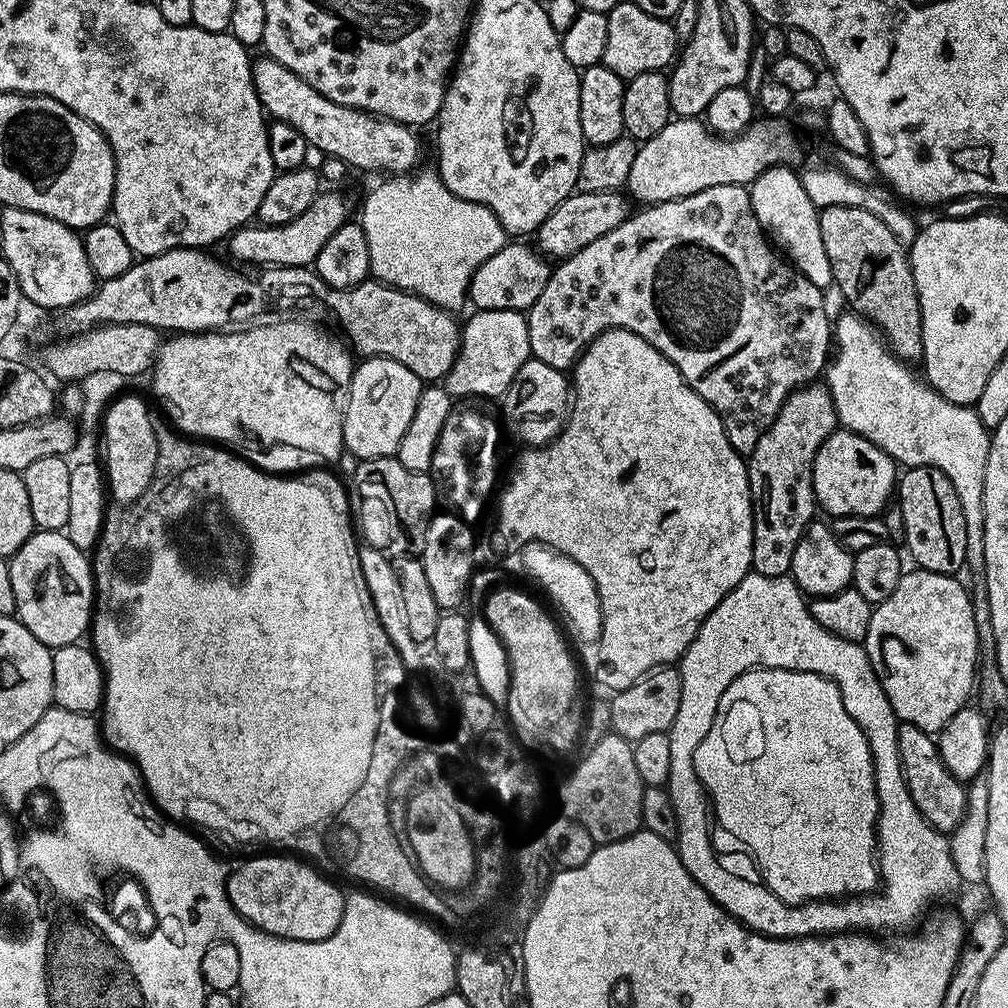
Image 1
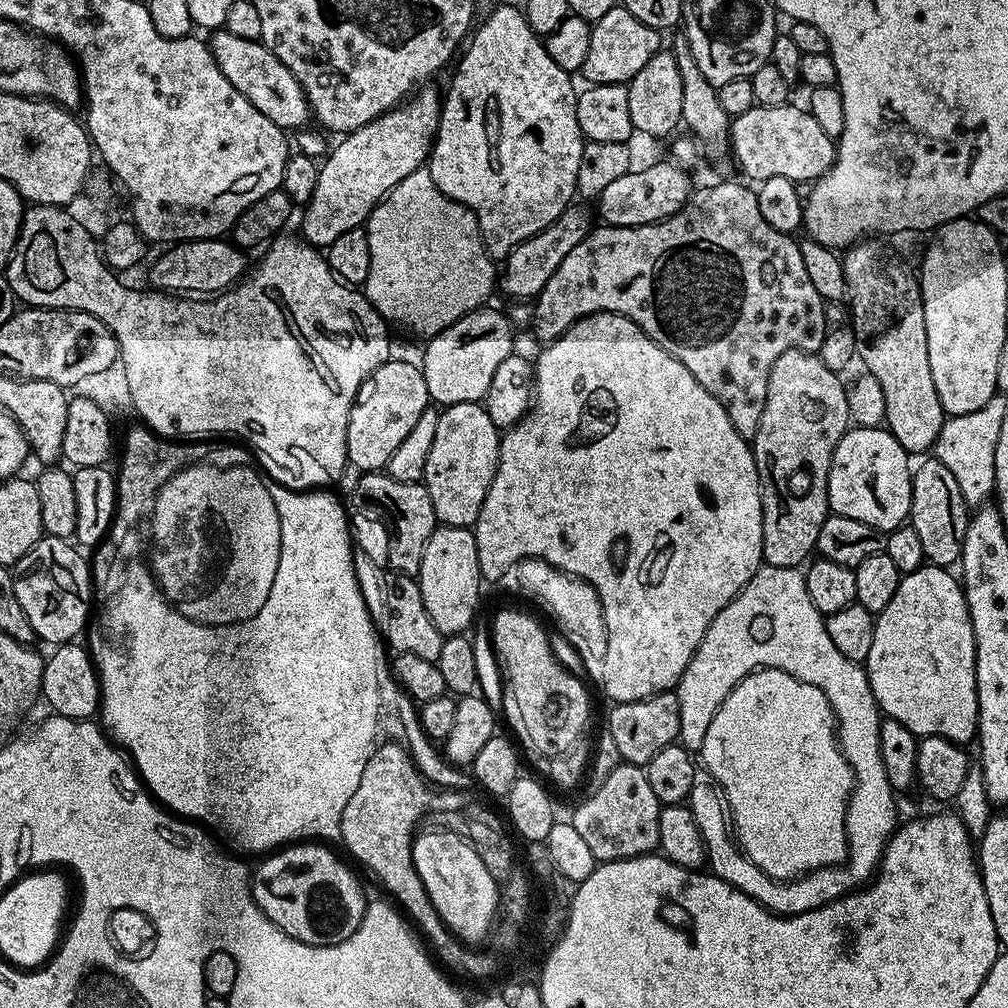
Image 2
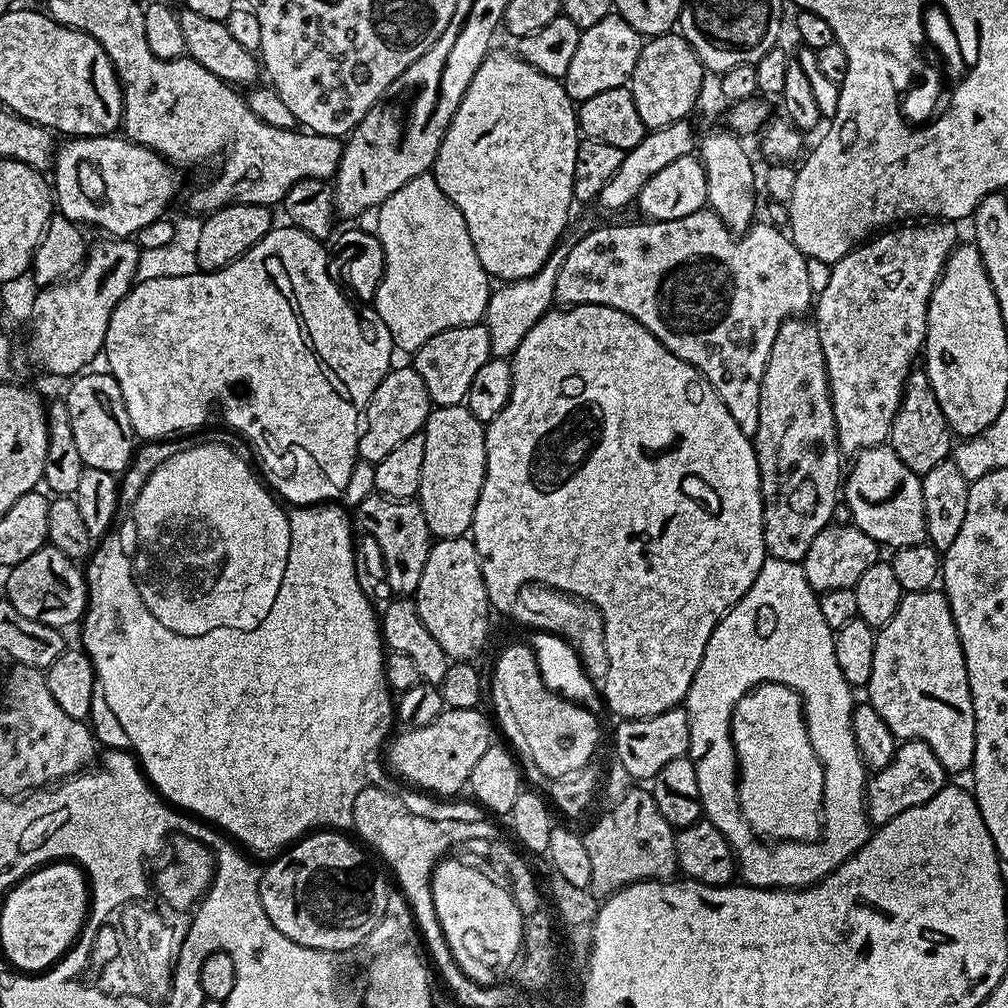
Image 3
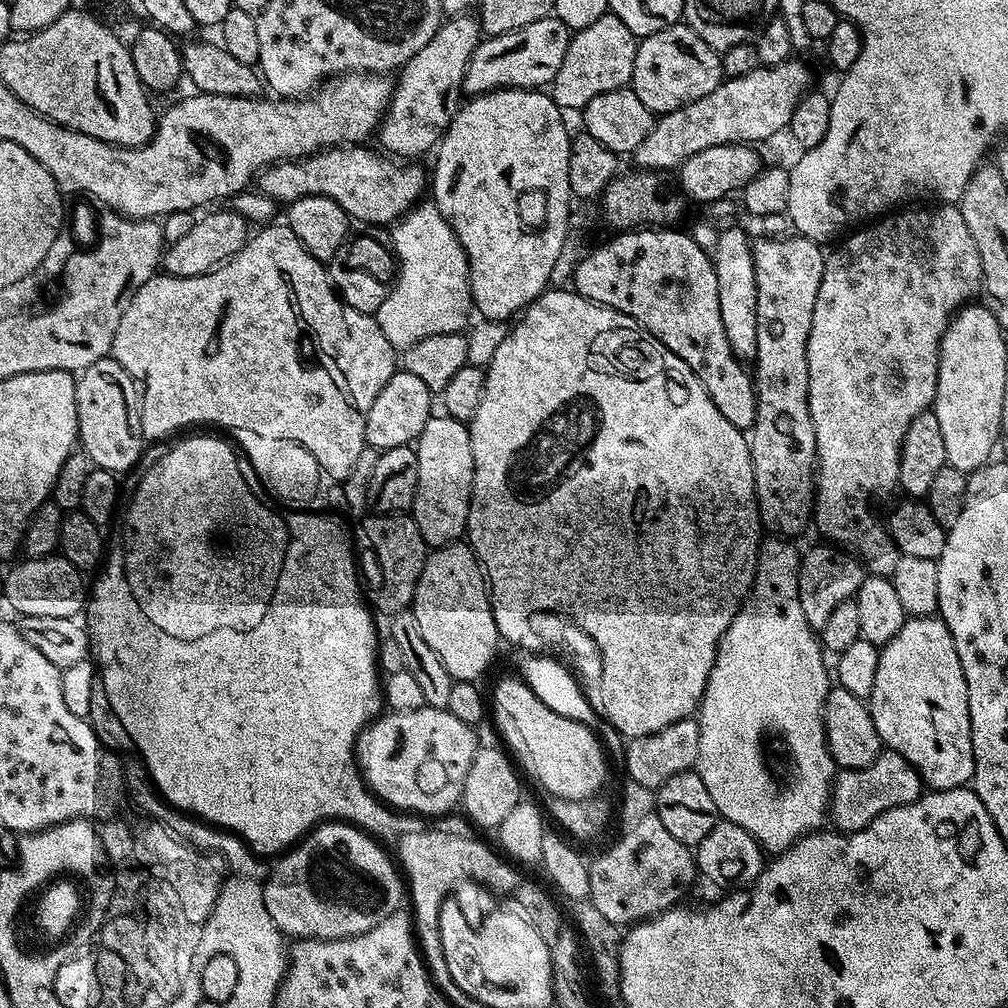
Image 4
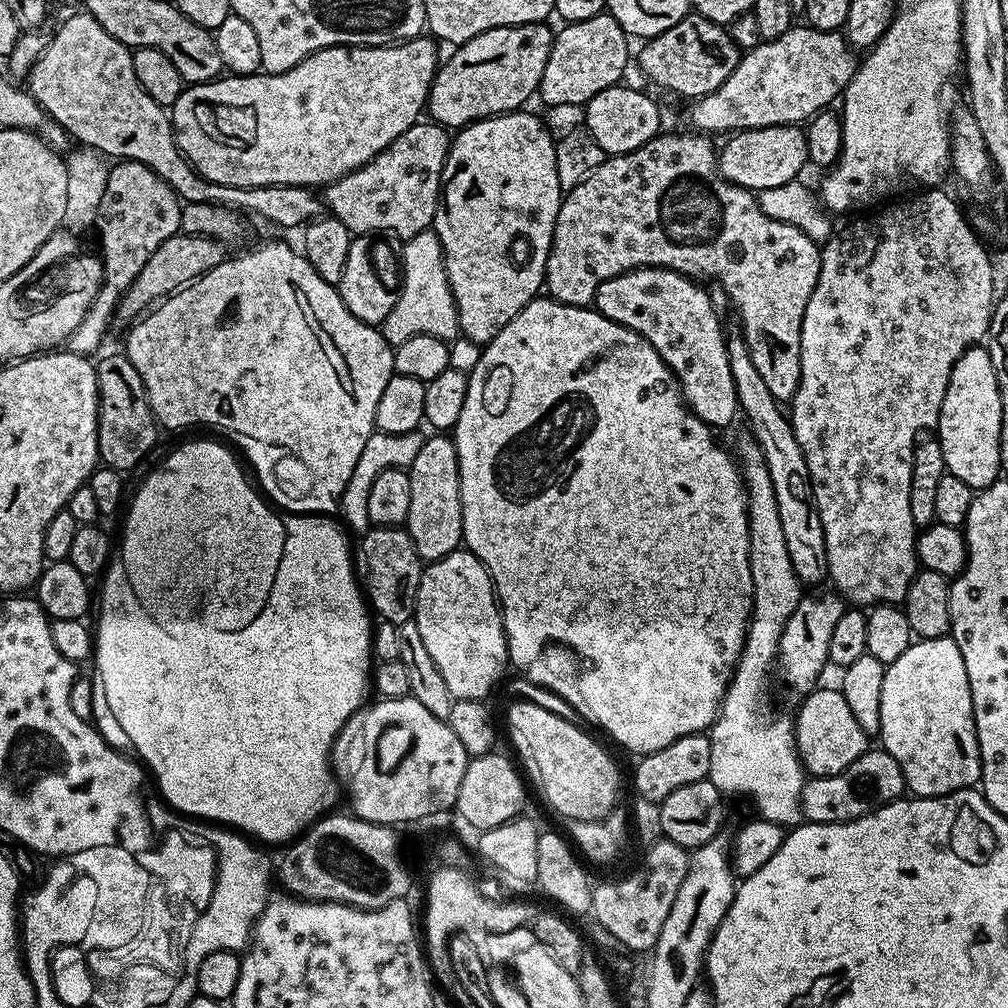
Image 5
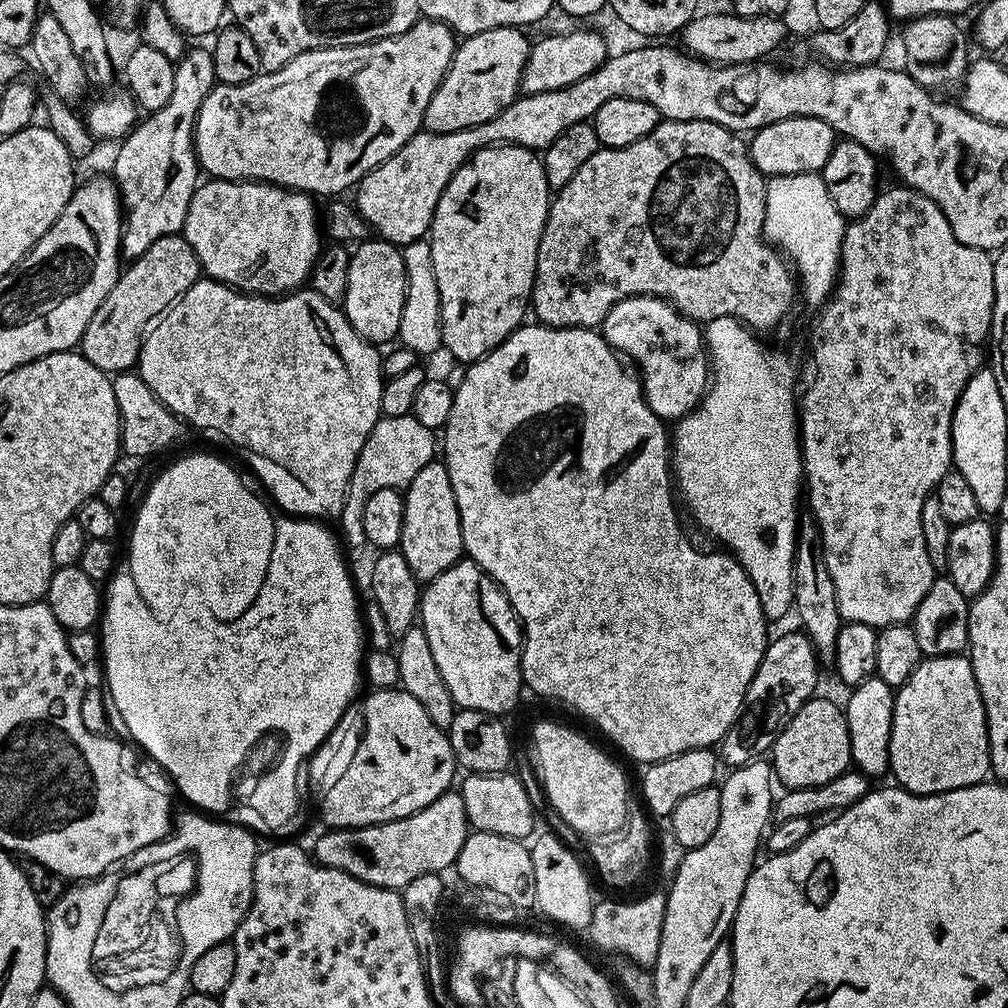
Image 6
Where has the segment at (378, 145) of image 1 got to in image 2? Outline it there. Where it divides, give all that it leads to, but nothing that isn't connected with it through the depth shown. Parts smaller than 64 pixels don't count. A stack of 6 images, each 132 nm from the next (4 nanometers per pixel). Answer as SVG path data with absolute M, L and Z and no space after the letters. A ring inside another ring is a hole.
M216 30L211 33L210 47L218 70L230 78L230 86L242 94L270 122L274 122L285 130L299 130L309 123L310 109L308 99L294 74L278 62L278 58L260 40L238 38L238 34L230 34L227 30Z

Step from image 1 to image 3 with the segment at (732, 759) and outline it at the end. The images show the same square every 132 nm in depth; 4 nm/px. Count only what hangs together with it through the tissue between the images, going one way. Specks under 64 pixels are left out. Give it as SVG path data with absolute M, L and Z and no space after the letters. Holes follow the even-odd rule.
M781 684L751 688L732 712L732 745L738 765L740 813L757 837L769 842L821 839L824 767L810 746L800 695Z

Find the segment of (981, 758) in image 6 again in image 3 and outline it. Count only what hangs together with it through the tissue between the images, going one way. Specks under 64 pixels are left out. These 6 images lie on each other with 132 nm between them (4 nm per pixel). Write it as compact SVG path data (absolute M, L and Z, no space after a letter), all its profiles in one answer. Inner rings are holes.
M940 590L927 592L906 592L900 599L898 610L894 610L894 618L886 622L876 632L874 646L874 670L870 670L870 682L866 685L867 703L882 714L882 722L890 726L897 741L921 740L938 754L938 762L942 762L945 773L967 773L972 767L974 758L974 742L976 741L976 723L974 722L974 706L966 674L964 651L958 638L958 630L954 626L952 611L948 605L948 597Z

